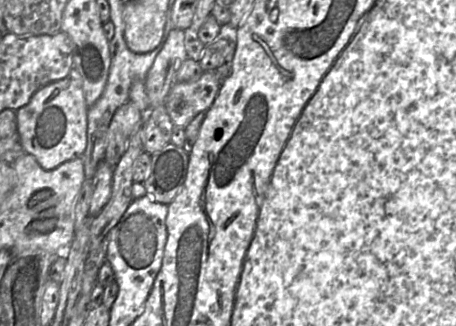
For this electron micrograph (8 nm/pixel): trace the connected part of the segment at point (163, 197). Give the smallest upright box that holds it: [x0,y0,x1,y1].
[141,143,189,205]

